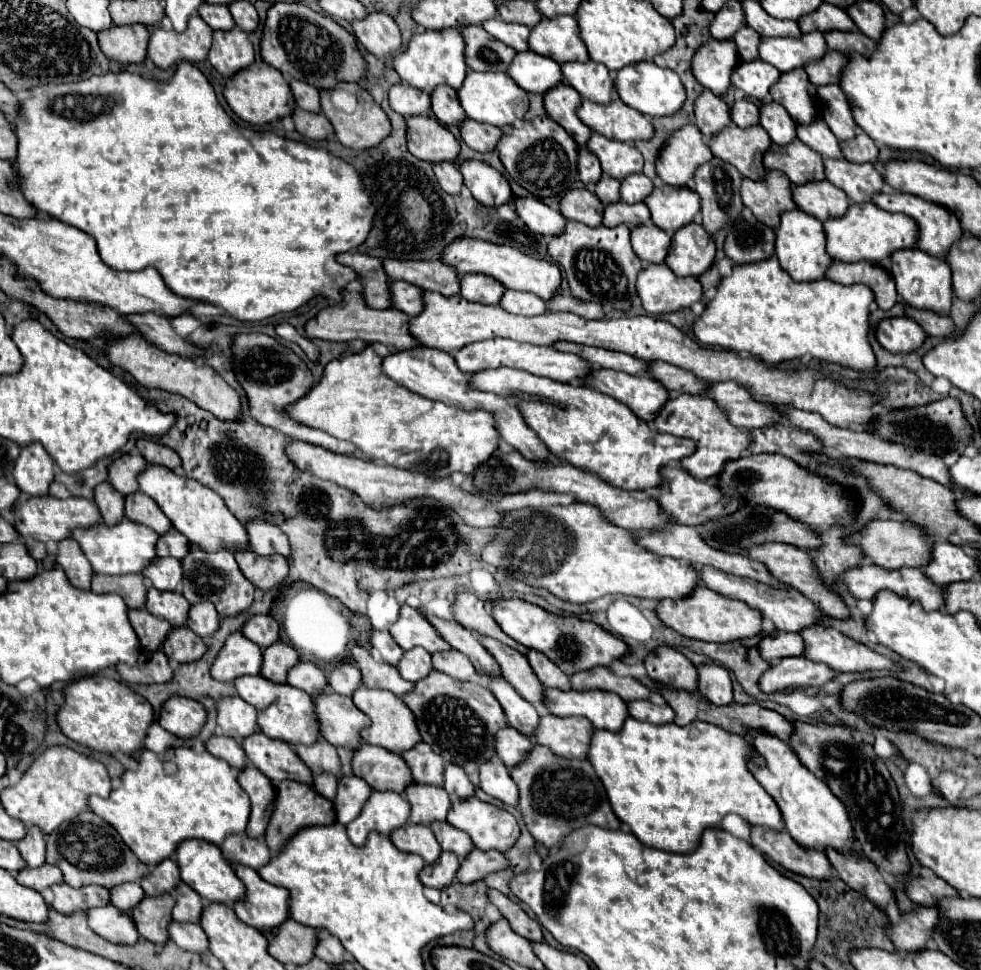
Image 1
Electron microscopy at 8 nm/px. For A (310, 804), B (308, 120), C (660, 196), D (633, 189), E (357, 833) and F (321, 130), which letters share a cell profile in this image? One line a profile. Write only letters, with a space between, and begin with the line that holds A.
A
B F
C
D
E

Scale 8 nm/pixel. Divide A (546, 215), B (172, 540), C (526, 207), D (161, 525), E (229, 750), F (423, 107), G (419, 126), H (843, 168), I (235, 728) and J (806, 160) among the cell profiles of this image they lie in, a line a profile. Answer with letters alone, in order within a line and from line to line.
A C
B
D
E
F
G
H
I
J

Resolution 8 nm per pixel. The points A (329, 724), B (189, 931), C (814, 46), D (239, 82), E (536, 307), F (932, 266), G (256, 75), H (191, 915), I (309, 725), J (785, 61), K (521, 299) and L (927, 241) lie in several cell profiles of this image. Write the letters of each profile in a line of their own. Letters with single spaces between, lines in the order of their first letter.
A
B
C J
D G
E K
F
H
I
L

